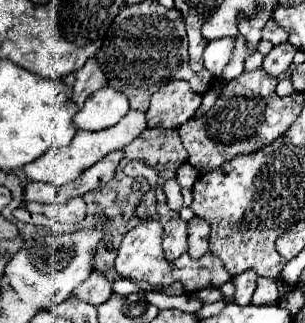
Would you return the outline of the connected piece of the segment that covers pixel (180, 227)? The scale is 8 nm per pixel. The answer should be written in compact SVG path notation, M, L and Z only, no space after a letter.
M159 212L159 220L163 224L169 224L163 234L165 258L169 262L177 260L183 252L187 252L187 222L183 222L177 212Z

